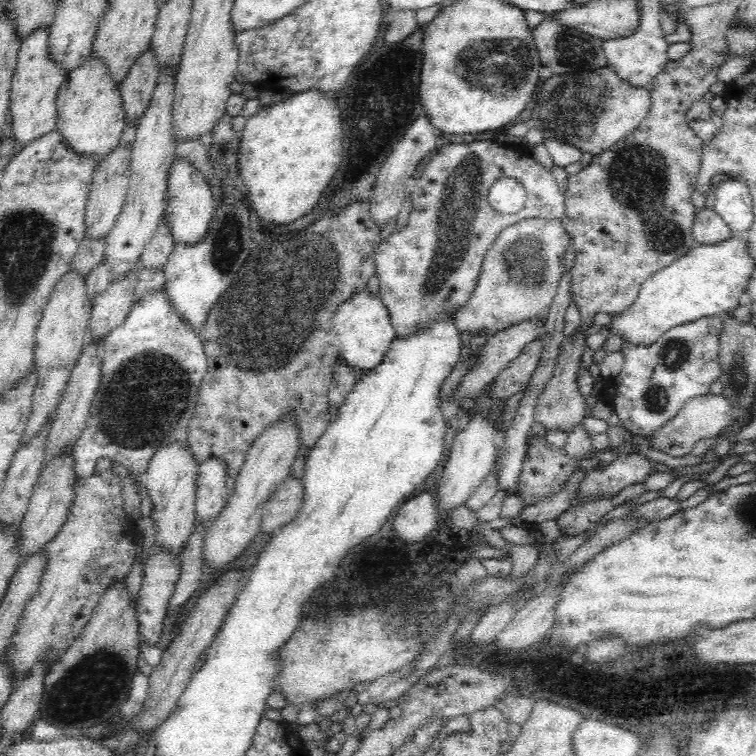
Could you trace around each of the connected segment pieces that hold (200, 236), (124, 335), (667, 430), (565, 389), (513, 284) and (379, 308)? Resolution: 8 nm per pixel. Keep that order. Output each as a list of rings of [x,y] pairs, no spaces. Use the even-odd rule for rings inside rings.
[[[184,159],[174,160],[167,186],[169,187],[169,198],[171,198],[169,212],[171,212],[174,240],[177,244],[186,247],[195,247],[203,243],[209,237],[217,211],[212,193],[208,185],[204,183],[204,177],[196,169],[190,167]]]
[[[164,293],[142,297],[132,305],[121,325],[101,344],[100,384],[89,407],[86,426],[70,452],[78,479],[94,475],[98,461],[120,462],[130,473],[146,473],[152,457],[163,448],[178,445],[190,452],[189,422],[194,415],[207,359],[199,336],[170,309]]]
[[[706,394],[694,400],[690,400],[685,408],[682,408],[678,415],[669,420],[657,437],[652,438],[655,442],[655,448],[670,454],[670,456],[683,456],[690,453],[695,442],[702,438],[714,438],[724,431],[730,420],[737,416],[737,411],[728,405],[728,402],[721,395]]]
[[[580,332],[574,342],[564,342],[562,354],[558,357],[553,376],[543,388],[534,408],[534,422],[542,425],[546,430],[560,430],[570,434],[586,417],[587,405],[582,392],[577,385],[577,373],[582,349],[586,344],[586,336]]]
[[[526,219],[513,224],[503,230],[492,243],[485,254],[478,284],[468,302],[456,314],[453,321],[457,334],[468,334],[474,338],[480,334],[486,334],[488,338],[498,336],[500,332],[506,332],[514,325],[534,321],[534,325],[544,324],[550,314],[554,297],[560,288],[567,266],[567,250],[571,247],[571,240],[562,225],[560,219]]]
[[[360,293],[347,300],[335,312],[332,323],[340,361],[351,370],[358,368],[364,371],[364,375],[382,364],[396,340],[388,309],[380,297],[372,293]]]

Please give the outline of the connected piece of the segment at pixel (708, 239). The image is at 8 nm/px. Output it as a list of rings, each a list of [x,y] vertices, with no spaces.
[[[704,209],[694,213],[692,239],[698,245],[714,244],[726,240],[732,234],[730,227],[712,209]]]

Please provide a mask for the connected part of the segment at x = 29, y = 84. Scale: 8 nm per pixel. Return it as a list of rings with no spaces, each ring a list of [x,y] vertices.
[[[36,31],[26,39],[18,49],[17,60],[12,78],[10,78],[9,124],[11,135],[18,148],[25,148],[54,132],[57,127],[56,100],[58,91],[67,76],[60,67],[48,61],[46,57],[46,37],[48,31]]]

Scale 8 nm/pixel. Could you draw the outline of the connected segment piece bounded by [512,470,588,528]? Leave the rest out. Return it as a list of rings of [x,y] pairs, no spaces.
[[[576,471],[556,493],[525,505],[512,520],[512,526],[525,528],[545,520],[557,520],[570,507],[570,502],[576,497],[578,482],[584,478],[586,472],[588,471]]]

